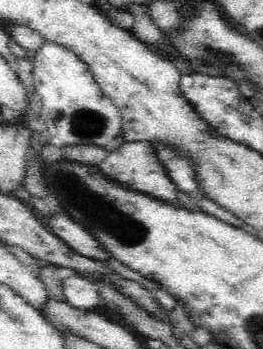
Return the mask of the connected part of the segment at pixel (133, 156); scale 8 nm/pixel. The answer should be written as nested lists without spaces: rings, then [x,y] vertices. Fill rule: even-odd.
[[[124,141],[99,163],[98,170],[111,181],[116,181],[129,189],[156,197],[171,205],[179,205],[177,200],[179,189],[167,175],[165,166],[159,161],[154,147],[155,143],[150,141]]]

